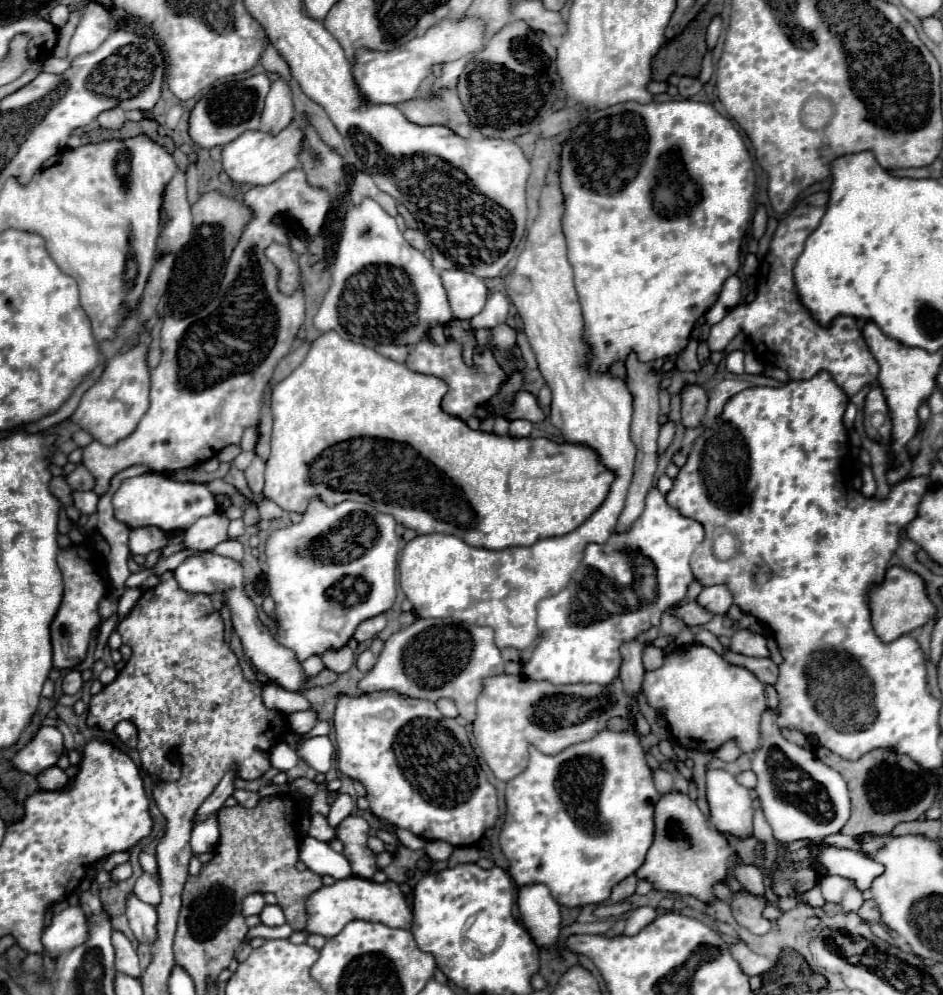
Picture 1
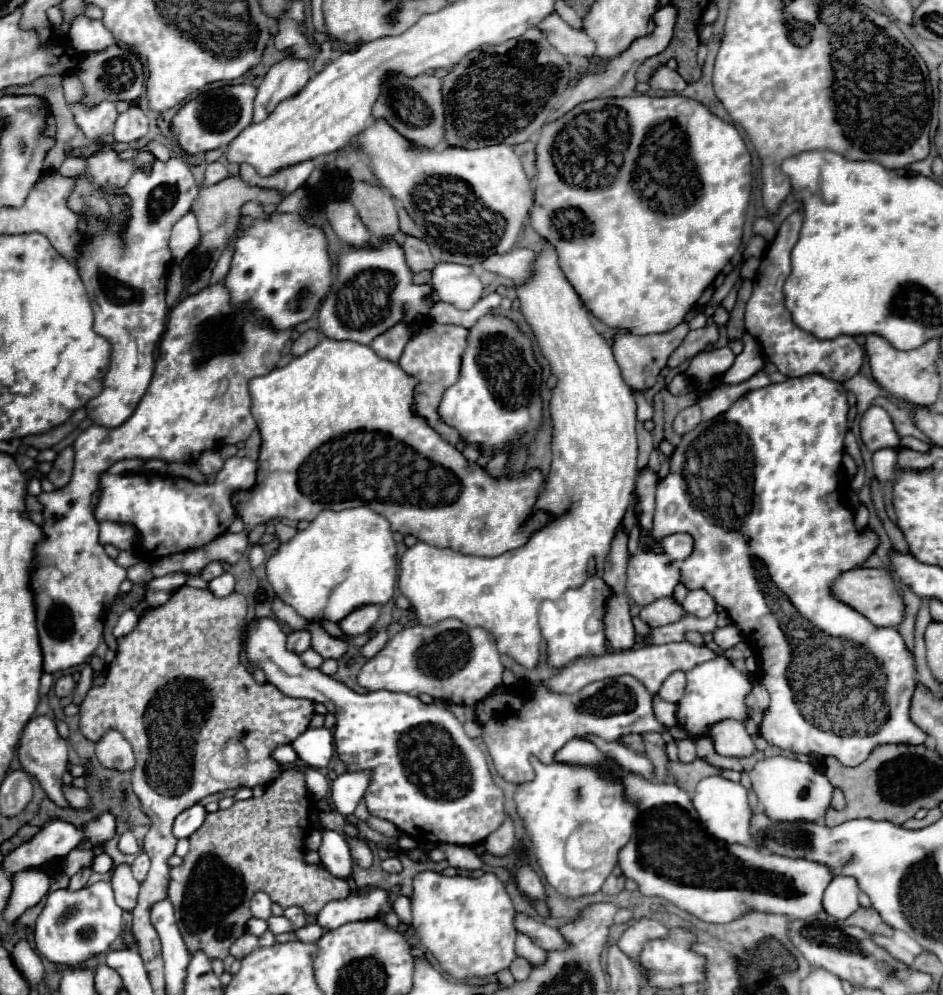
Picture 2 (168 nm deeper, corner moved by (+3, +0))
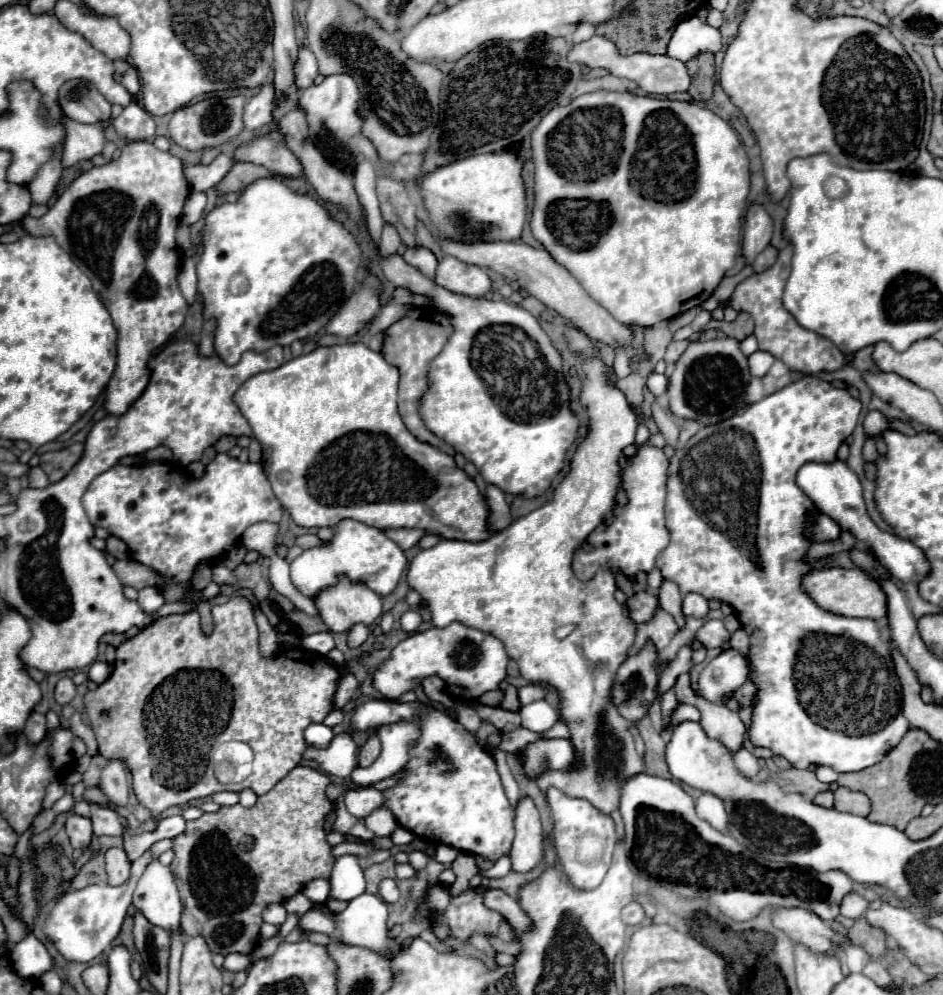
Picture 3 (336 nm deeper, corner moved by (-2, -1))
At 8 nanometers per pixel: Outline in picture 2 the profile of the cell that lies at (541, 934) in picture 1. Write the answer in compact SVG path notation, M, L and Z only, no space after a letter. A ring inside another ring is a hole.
M522 863L516 873L516 885L518 891L530 899L530 901L546 901L546 889L542 879L528 867L528 863Z

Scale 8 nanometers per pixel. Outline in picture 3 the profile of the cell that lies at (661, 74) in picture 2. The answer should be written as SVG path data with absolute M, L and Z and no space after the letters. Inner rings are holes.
M593 36L591 40L585 40L581 44L571 44L571 52L569 58L573 62L585 64L589 68L605 68L609 74L619 76L619 78L627 78L633 80L639 88L643 88L649 94L675 94L675 92L687 92L689 88L689 74L683 62L669 58L669 56L659 56L659 54L645 54L645 52L637 52L637 54L621 54L613 42L609 42L603 36Z

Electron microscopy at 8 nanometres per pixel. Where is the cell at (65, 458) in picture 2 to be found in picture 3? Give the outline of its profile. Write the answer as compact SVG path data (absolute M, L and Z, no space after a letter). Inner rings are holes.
M71 444L59 452L47 452L41 456L41 468L47 472L51 482L61 480L81 458L83 444Z

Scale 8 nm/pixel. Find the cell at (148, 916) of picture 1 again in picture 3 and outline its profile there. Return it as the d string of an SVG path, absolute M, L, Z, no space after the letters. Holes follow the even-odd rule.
M109 848L105 852L105 864L107 864L107 874L109 874L111 886L119 886L129 878L131 864L127 860L127 854L121 848Z

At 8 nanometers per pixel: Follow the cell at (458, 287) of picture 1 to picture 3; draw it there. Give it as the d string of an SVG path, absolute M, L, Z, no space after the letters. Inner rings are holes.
M445 256L439 262L435 282L451 292L457 292L463 296L473 296L473 298L483 298L491 290L489 274L481 266L471 266L471 264L459 262L453 256Z

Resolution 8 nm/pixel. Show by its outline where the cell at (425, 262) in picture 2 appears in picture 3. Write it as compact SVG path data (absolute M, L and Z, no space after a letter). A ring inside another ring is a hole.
M409 248L403 254L403 260L411 266L415 266L417 270L421 270L425 276L435 278L435 268L437 268L437 260L435 256L427 250L427 248Z

